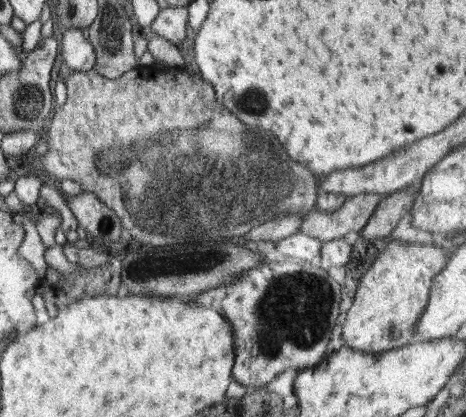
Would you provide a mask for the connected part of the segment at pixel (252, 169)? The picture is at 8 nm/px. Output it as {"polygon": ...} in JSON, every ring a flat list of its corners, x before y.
{"polygon":[[153,65,149,68,143,66,137,66,132,69,130,72,125,74,124,76,118,79,109,79,103,77,98,74,96,70,92,69,90,71,84,72,74,72,70,75,66,80,66,86,68,90,68,95,66,99,66,103,62,105,59,109,57,109,56,113,54,113,53,120,51,121,52,125,48,132,43,135,42,141,46,142,46,154,44,156,36,155,34,158,29,158,26,160,26,164,28,165,28,170,24,171,28,174,34,174,36,176,40,176,44,181,44,176,53,177,54,179,73,179,78,182,78,185,81,185,82,192,94,193,100,201,102,201,108,208,114,210,116,214,119,215,121,225,126,228,126,233,130,233,130,235,134,238,134,241,141,242,150,242,154,245,166,245,166,241,172,241,172,243,176,243,176,241,198,241,200,237,234,237,234,233,246,233,246,229,254,229,254,225,262,225,263,222,274,221,274,218,282,217,286,214,302,214,306,215,311,210,315,209,316,199,319,196,320,189,318,188,319,181,318,175,311,172,308,167,305,165,300,165,300,163,296,163,296,161,292,161,288,157,286,150,280,144,278,138,274,136,274,133,268,130,262,130,262,133,258,133,258,129,250,129,250,125,245,125,242,121,238,121,238,117,235,116,235,113,228,112,222,104,220,104,216,100,216,95,214,89,206,80,198,79,199,75,190,76,186,69,176,69,176,68,166,68]]}

